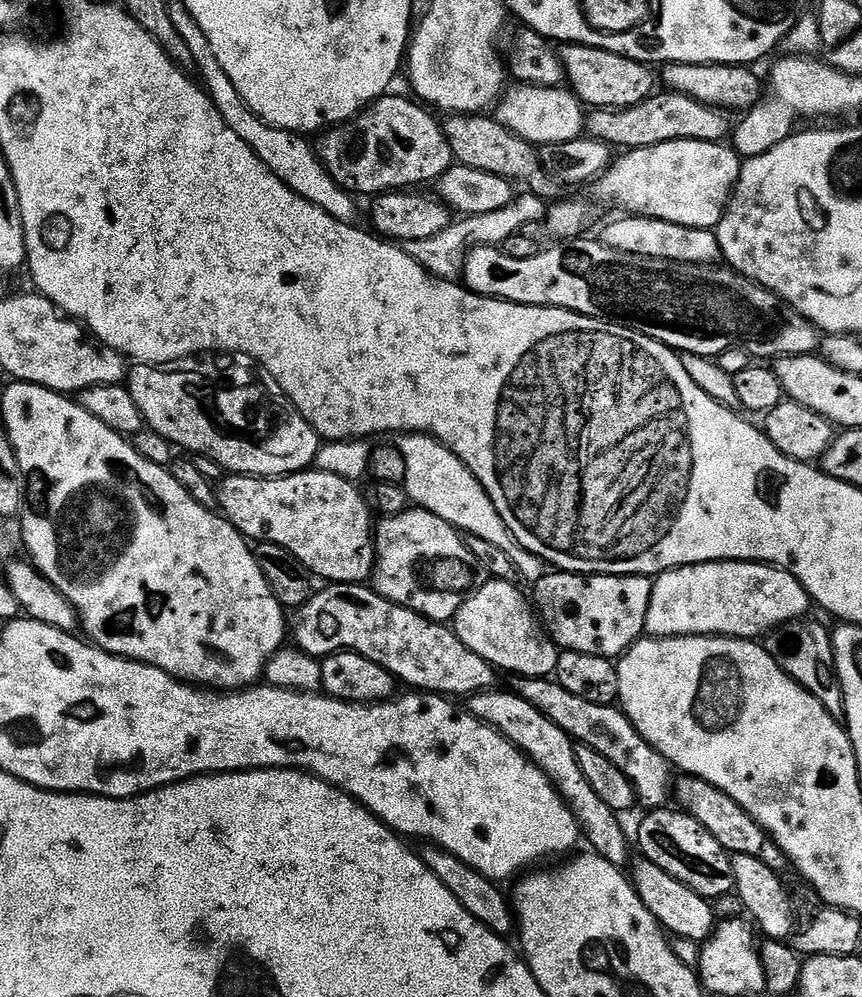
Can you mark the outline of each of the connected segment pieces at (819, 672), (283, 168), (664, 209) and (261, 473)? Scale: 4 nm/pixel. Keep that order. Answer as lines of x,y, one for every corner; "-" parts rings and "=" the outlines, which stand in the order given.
812,618
792,620
768,633
766,647
778,662
778,666
794,683
802,685
807,692
814,694
814,698
818,698
818,702
822,702
822,706
830,710
833,718
838,721
844,720
844,691
838,678
832,632
829,629
815,624
=
202,54
195,57
195,67
204,75
203,87
206,89
222,118
258,154
260,161
271,170
291,192
306,198
314,206
326,210
330,218
334,218
340,224
352,224
356,216
356,204
353,193
332,177
323,162
317,156
317,149
312,144
308,145
303,135
288,132
285,128
271,128
265,120
259,120
254,113
242,102
238,90
234,90
234,82
226,78
226,70
218,63
218,58
211,54
=
671,140
649,148
633,148
625,151
622,156
624,157
617,157
609,164
607,172
599,177
598,183
595,185
595,187
597,186
597,194
605,196
608,200
617,200
624,207
624,210
637,216
649,216
655,220
665,220
666,222
674,222
678,226
690,226
691,228
715,229
716,225
719,224
720,219
724,216
724,209
728,206
732,190
736,186
736,180
740,177
740,166
742,163
741,157
737,156
727,143
713,142
711,140
=
137,363
136,368
127,373
126,387
130,390
130,394
134,398
134,402
138,402
138,410
142,410
142,418
145,425
151,431
162,434
162,438
166,438
177,449
185,448
186,451
192,452
188,454
199,454
208,456
214,462
218,462
223,466
225,473
239,474
241,476
258,476
261,478
275,478
277,476
291,476
294,472
302,472
311,469
316,463
316,455
321,446
320,436
310,426
310,422
306,422
306,418
302,418
300,413
293,410
291,407
285,406
281,412
263,412
261,416
251,416
248,413
248,404
244,404
244,396
240,396
240,392
224,393
213,384
203,382
203,378
199,371
192,370
192,372
172,372
176,370
165,370
160,366
153,366
150,364

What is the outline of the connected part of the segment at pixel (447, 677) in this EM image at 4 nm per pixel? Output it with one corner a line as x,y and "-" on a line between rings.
333,584
310,597
307,604
299,609
296,620
295,647
307,656
323,658
336,652
357,652
370,662
382,666
396,677
401,685
409,684
409,689
419,690
424,694
443,694
449,698
467,698
477,692
486,692
497,687
497,669
481,658
479,651
467,648
457,638
455,631
447,623
431,620
409,608
398,606
382,598
371,587
364,584

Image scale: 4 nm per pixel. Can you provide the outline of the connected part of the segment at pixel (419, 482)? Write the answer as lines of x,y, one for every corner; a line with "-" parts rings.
427,434
401,435
398,447
402,458
406,458
404,484
408,490
409,501
415,507
424,508
430,514
438,514
438,518
442,518
461,533
469,532
483,538
485,542
490,542
490,546
498,546
498,550
503,550
510,557
510,562
514,562
525,581
541,580
546,574
544,561
530,554
530,550
523,548
514,538
514,534
510,534
506,522
502,522
502,514
498,514
494,502
490,502
478,478
451,450

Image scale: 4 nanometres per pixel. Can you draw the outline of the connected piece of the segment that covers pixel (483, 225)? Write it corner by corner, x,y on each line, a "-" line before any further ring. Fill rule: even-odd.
525,191
517,195
511,204
494,213
478,214
457,219
449,228
442,230
442,234
434,234
434,238
418,238
403,241
402,247
421,264
432,276
453,282
461,279
464,270
464,257
474,248
485,246
503,246
512,236
521,235
527,224
536,224
547,217
549,205
545,197
535,196
533,192

